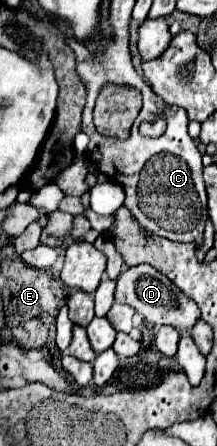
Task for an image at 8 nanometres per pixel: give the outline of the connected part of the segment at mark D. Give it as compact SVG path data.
M139 264L133 268L127 268L121 272L117 278L117 290L115 290L115 300L133 306L151 326L173 326L177 332L191 332L195 322L201 318L199 306L187 298L175 284L161 274L159 270L151 268L151 264Z

